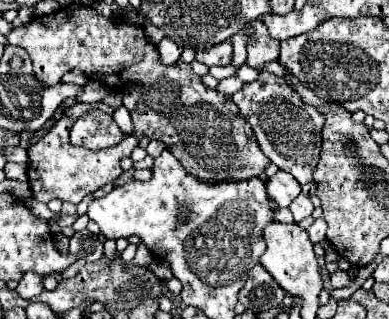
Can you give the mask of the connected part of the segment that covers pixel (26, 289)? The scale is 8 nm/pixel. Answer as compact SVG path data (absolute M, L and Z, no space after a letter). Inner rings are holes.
M27 272L27 274L21 278L19 286L17 286L17 294L19 294L21 298L25 298L25 300L37 298L41 292L43 292L43 278L41 278L39 274L35 274L35 272Z

